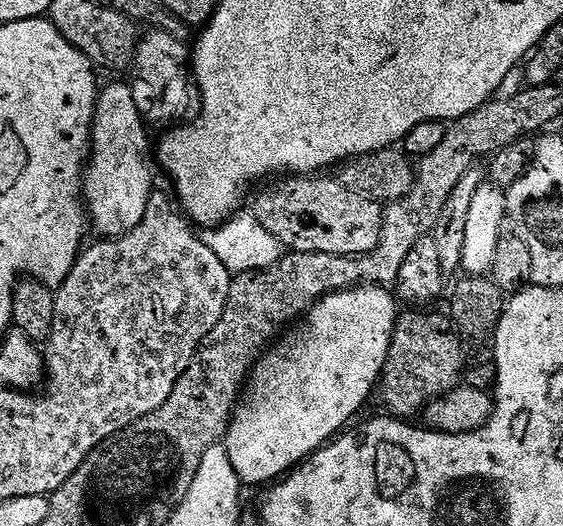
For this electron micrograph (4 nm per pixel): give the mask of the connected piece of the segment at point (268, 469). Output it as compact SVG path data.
M359 285L354 289L330 292L310 304L306 314L286 332L288 335L283 343L276 342L252 366L231 422L221 439L233 473L243 485L270 484L286 476L292 468L314 455L348 426L346 423L354 417L367 395L369 383L371 381L372 384L377 369L377 360L389 336L395 331L394 302L392 292L379 285Z

